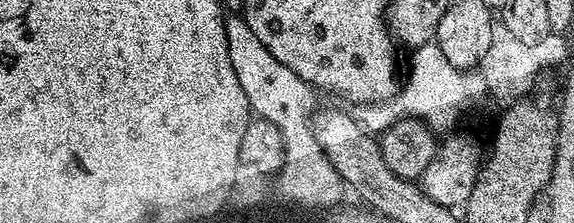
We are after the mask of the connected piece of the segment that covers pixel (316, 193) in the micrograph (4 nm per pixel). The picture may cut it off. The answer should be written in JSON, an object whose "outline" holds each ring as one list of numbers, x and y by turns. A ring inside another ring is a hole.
{"outline":[[226,16,225,30,231,67,235,67,235,75,239,75,239,83,247,95,250,110,258,118,275,123,283,135,285,162,277,173,283,195,292,197,295,204,298,201,331,201,336,205,343,182,313,134,311,110,314,108,314,87,295,75,291,67,283,67,283,63,279,63,279,59,275,59,275,55,271,55,271,51,267,51,259,39,255,39,255,31,247,27,244,16]]}

